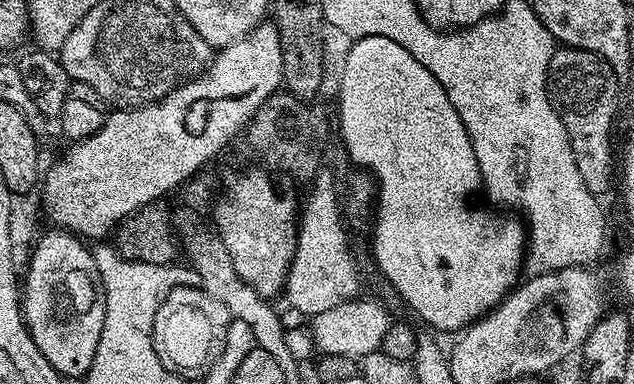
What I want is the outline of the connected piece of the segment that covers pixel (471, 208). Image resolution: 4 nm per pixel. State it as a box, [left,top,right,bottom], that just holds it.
[340,36,526,333]

